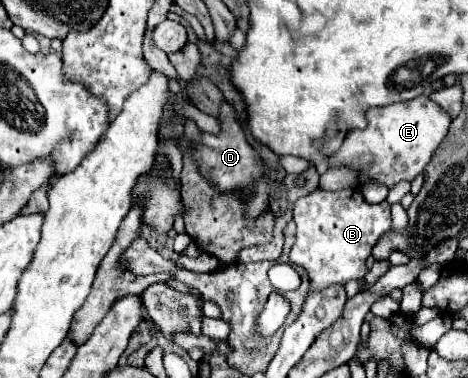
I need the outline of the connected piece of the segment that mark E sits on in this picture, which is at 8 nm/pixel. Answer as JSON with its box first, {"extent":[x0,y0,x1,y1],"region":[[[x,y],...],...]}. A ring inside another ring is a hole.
{"extent":[330,95,450,187],"region":[[[426,95],[406,103],[372,109],[366,113],[366,119],[368,127],[364,131],[350,131],[342,143],[342,149],[332,155],[330,165],[352,165],[360,171],[360,183],[380,181],[388,187],[394,187],[398,181],[412,181],[420,175],[450,127],[450,115]]]}

